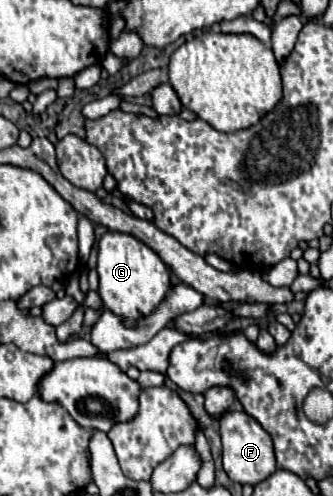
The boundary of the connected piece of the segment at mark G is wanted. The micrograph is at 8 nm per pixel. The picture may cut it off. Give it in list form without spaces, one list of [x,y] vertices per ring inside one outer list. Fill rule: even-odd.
[[[107,231],[99,239],[99,259],[97,259],[97,273],[99,273],[99,295],[103,307],[121,317],[123,325],[135,327],[139,319],[151,315],[167,297],[171,289],[171,273],[161,257],[149,249],[143,241],[135,239],[129,233]]]

